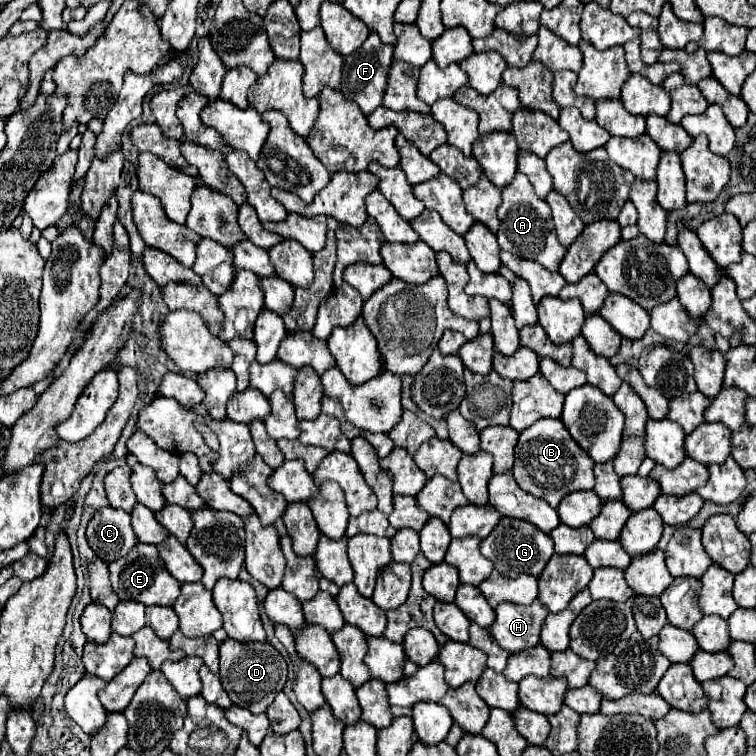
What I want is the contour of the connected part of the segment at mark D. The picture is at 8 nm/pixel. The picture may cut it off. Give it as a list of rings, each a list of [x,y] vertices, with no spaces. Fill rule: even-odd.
[[[228,637],[220,643],[220,679],[234,705],[240,705],[252,713],[264,713],[274,695],[278,695],[286,683],[286,661],[268,641],[240,643]]]

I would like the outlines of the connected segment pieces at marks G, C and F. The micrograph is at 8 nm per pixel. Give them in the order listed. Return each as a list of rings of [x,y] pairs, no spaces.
[[[502,517],[500,523],[494,527],[494,531],[482,541],[480,551],[484,557],[488,557],[494,563],[494,569],[506,577],[514,579],[522,573],[538,577],[546,567],[550,555],[554,553],[554,543],[552,537],[544,531],[538,531],[536,525],[512,517]]]
[[[102,507],[100,511],[96,511],[96,515],[88,523],[86,537],[92,551],[104,563],[112,563],[118,557],[124,557],[138,543],[130,515],[122,509],[112,507]]]
[[[370,33],[360,49],[356,49],[352,55],[344,57],[344,71],[342,71],[340,91],[348,99],[356,101],[364,115],[370,115],[378,105],[382,105],[382,97],[384,97],[384,91],[386,91],[388,69],[390,69],[390,63],[392,63],[392,53],[394,53],[394,45],[386,45],[386,43],[380,41],[380,37]]]

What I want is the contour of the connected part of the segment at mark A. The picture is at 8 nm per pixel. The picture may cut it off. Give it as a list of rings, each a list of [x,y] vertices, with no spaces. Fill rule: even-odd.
[[[516,173],[512,183],[502,189],[502,205],[498,207],[498,219],[500,219],[500,229],[496,237],[500,249],[518,253],[520,257],[532,257],[548,271],[556,271],[566,249],[560,245],[556,237],[548,203],[536,197],[530,181],[522,173]]]

